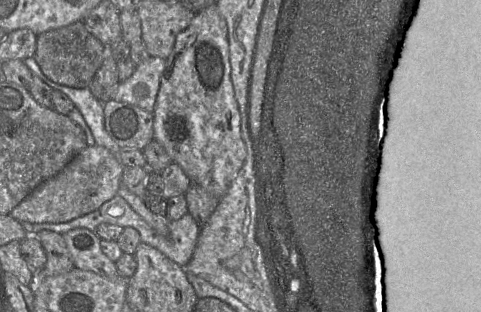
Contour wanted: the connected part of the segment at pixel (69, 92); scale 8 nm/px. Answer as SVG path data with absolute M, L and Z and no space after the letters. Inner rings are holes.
M29 57L23 60L26 66L36 74L42 81L55 90L65 93L82 113L86 123L90 127L95 142L110 150L119 158L122 149L108 134L104 125L104 103L97 99L89 87L74 88L56 83L49 79L41 70L36 59Z

